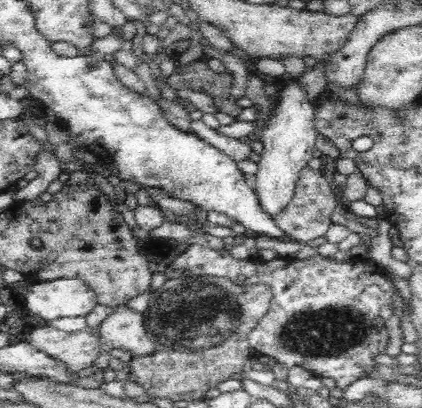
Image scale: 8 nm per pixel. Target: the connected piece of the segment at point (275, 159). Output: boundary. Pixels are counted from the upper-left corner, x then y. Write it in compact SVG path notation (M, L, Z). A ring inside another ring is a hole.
M296 80L282 84L282 92L278 96L278 110L269 118L266 127L260 130L261 142L264 144L253 186L258 194L258 203L262 211L275 219L293 200L298 176L307 166L315 149L318 134L315 131L314 104L309 100L305 84Z

